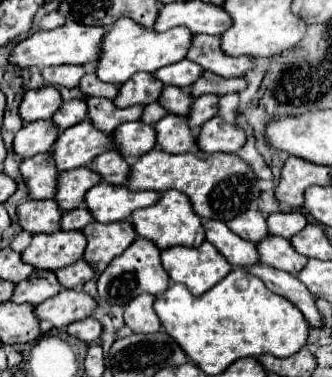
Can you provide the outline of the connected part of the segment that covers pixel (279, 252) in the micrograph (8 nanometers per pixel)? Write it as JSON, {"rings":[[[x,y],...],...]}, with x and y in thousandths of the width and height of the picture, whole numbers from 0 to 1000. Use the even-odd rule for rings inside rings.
{"rings":[[[813,623],[807,634],[783,639],[777,666],[783,666],[783,682],[789,682],[795,703],[861,719],[873,729],[898,729],[928,698],[928,682],[892,671],[886,655],[873,650],[873,639],[855,634],[855,629]]]}

